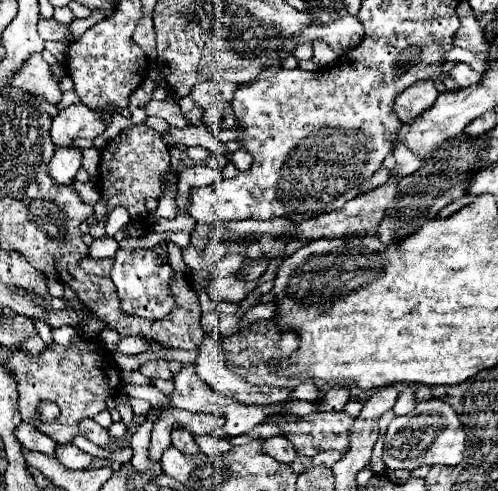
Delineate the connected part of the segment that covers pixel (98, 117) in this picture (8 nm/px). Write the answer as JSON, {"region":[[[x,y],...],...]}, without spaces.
{"region":[[[76,103],[76,105],[62,109],[52,119],[50,135],[52,135],[54,145],[56,147],[66,147],[66,145],[70,147],[72,139],[76,139],[76,137],[96,139],[106,129],[106,123],[104,123],[106,113],[116,113],[116,107],[90,109],[84,103]]]}

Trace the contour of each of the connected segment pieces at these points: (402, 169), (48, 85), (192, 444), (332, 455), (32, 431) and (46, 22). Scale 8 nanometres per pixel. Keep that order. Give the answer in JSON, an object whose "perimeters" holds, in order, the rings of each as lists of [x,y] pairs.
{"perimeters":[[[[398,147],[398,151],[394,151],[394,157],[396,167],[390,171],[394,177],[408,177],[422,167],[420,159],[416,159],[416,155],[412,155],[412,151],[408,151],[406,147]]],[[[40,53],[30,55],[24,61],[24,65],[14,73],[12,85],[14,87],[22,87],[22,89],[30,89],[32,95],[44,97],[54,105],[62,99],[62,91],[58,87],[58,81],[54,81],[50,77],[50,67],[42,59]]],[[[172,429],[172,445],[176,445],[176,449],[190,453],[190,455],[200,455],[198,443],[194,441],[194,435],[190,431],[180,431],[180,429]]],[[[322,451],[320,455],[312,457],[314,465],[324,465],[324,467],[332,467],[336,461],[340,461],[344,455],[340,455],[340,451]]],[[[22,421],[22,423],[16,427],[16,439],[18,439],[24,447],[28,447],[28,449],[32,449],[32,451],[40,451],[40,453],[46,453],[46,455],[54,457],[54,447],[56,447],[56,443],[54,443],[52,439],[48,439],[48,435],[40,433],[32,423]]],[[[42,19],[38,23],[38,33],[42,39],[52,39],[52,41],[64,41],[70,37],[70,29],[68,25],[60,25],[54,19]]]]}

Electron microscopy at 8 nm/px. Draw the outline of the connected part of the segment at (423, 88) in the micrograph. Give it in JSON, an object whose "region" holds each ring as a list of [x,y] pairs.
{"region":[[[420,81],[420,83],[414,83],[412,87],[408,87],[406,91],[402,91],[394,99],[392,111],[400,121],[406,123],[408,119],[420,115],[420,111],[426,111],[428,107],[432,107],[436,97],[438,97],[438,91],[436,91],[434,83],[432,81]]]}

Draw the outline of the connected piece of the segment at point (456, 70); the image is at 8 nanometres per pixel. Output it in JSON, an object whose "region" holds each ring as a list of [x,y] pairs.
{"region":[[[454,65],[450,71],[450,77],[460,85],[460,87],[468,87],[474,83],[480,83],[482,75],[476,73],[470,65]]]}

